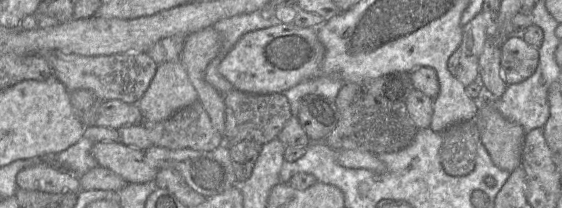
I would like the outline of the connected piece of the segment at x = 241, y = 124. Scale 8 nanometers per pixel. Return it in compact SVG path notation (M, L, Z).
M234 89L223 97L225 104L224 144L229 146L242 141L266 144L277 138L292 116L291 106L284 93L251 94Z

